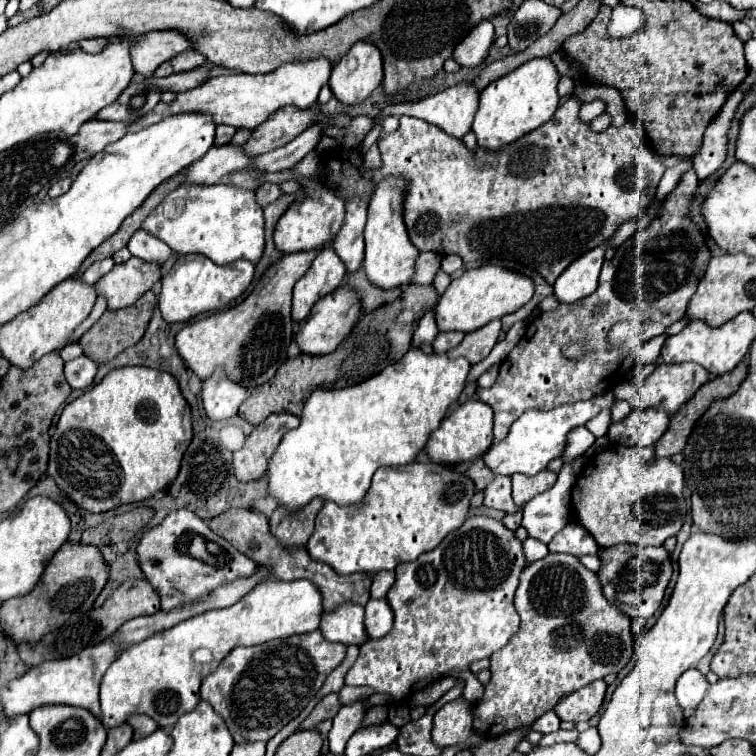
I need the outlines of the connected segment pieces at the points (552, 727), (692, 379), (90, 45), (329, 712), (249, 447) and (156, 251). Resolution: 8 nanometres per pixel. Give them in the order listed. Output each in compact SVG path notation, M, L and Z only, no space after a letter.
M548 711L544 715L540 715L534 723L532 723L532 731L540 731L540 733L552 733L560 729L560 719L554 711Z
M658 363L638 387L632 409L660 407L668 415L674 415L708 379L710 373L698 363Z
M96 37L96 39L82 39L82 41L78 41L80 49L84 49L86 53L98 53L98 51L100 51L100 47L104 47L106 43L108 43L108 39L104 39L104 37Z
M338 693L326 695L326 697L314 707L314 711L308 715L308 719L300 725L300 729L306 729L306 727L312 727L312 729L314 729L320 721L324 721L324 719L334 719L334 715L340 711L340 707L342 707L342 703L340 703Z
M274 413L264 419L246 437L242 449L234 453L234 473L238 481L254 481L266 473L270 455L278 449L284 433L300 425L298 417L290 413Z
M140 229L132 235L132 239L128 241L128 249L134 257L140 257L144 261L156 261L156 263L162 263L162 265L172 255L170 247L164 241L156 239L154 235L150 235L144 229Z

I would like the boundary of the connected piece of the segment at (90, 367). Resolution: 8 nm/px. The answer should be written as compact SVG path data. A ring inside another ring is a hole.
M86 355L68 361L64 365L64 373L72 389L88 389L96 377L96 371L98 371L98 363Z

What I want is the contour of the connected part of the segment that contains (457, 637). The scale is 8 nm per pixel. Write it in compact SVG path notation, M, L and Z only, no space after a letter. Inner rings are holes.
M470 515L464 525L446 535L434 551L420 555L416 561L400 563L394 569L396 581L386 593L386 601L394 613L394 625L382 639L368 641L360 647L356 663L346 673L346 685L366 685L376 693L388 693L400 701L406 695L416 693L420 687L448 677L456 667L468 669L472 661L490 657L518 631L520 619L512 601L524 565L522 543L512 531L496 519Z

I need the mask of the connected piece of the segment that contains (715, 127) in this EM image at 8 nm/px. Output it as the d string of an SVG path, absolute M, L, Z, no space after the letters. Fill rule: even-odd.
M734 91L728 97L728 101L724 103L724 107L720 109L720 113L712 119L712 123L704 131L702 147L692 157L698 179L706 179L722 167L722 163L726 159L726 135L728 135L730 119L732 119L732 115L734 115L734 111L736 111L736 107L740 105L742 99L744 99L744 93Z

